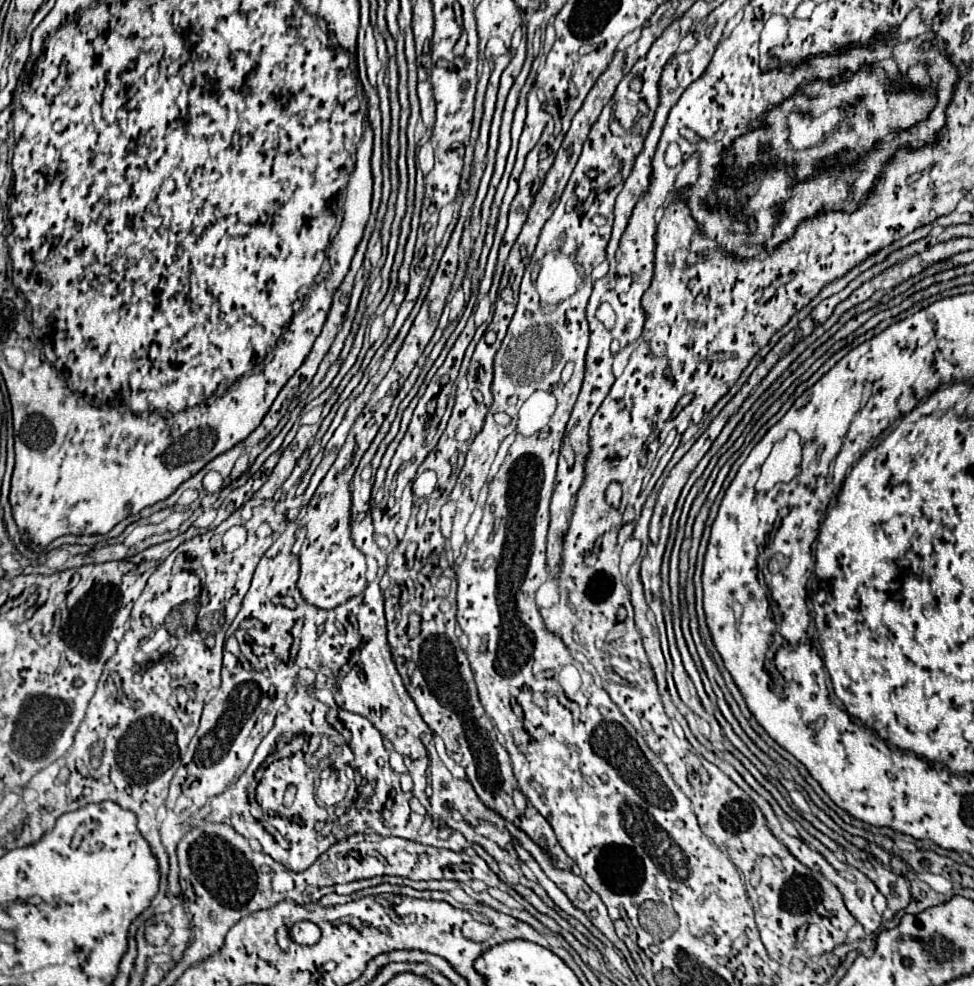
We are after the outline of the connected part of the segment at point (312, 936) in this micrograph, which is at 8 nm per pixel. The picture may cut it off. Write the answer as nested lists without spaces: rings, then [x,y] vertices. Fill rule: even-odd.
[[[299,921],[291,927],[291,937],[299,945],[315,945],[321,939],[321,929],[311,921]]]

